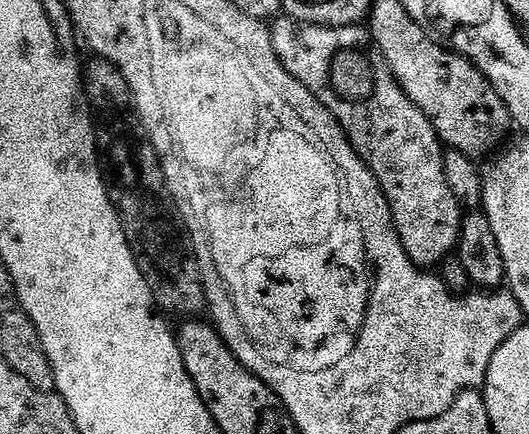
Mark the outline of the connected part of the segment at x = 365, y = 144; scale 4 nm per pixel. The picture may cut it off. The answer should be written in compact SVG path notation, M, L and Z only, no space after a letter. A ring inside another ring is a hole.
M410 99L385 103L381 109L379 103L371 105L371 109L351 109L337 118L348 143L379 183L399 244L416 267L434 268L434 263L441 262L450 251L452 254L458 248L465 211L461 200L453 197L449 181L445 181L444 148L430 121ZM383 109L391 113L379 113Z

